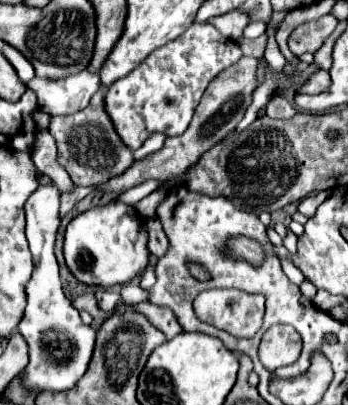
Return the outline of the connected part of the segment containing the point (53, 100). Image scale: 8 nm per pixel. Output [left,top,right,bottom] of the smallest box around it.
[28,69,100,113]

